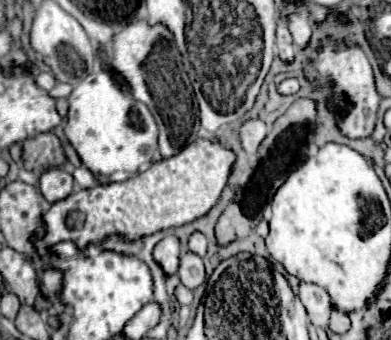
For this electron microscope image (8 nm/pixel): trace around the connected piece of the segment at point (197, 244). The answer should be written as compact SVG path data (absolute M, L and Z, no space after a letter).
M200 232L192 234L192 236L190 236L190 242L188 242L188 250L194 252L194 254L198 254L198 256L206 256L206 252L208 252L206 236L200 234Z

